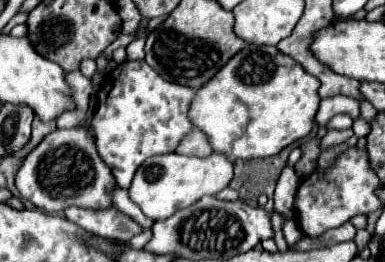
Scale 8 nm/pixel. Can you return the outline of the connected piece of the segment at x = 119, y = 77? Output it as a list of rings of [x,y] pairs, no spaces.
[[[126,61],[116,65],[106,77],[98,93],[98,105],[92,117],[96,147],[104,163],[112,169],[116,183],[130,187],[136,169],[152,155],[172,153],[184,133],[192,131],[188,121],[188,105],[194,89],[162,79],[146,61]]]

